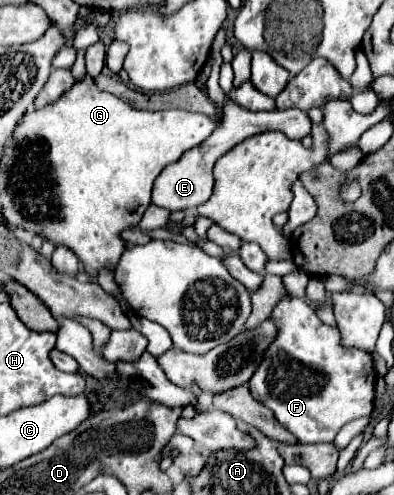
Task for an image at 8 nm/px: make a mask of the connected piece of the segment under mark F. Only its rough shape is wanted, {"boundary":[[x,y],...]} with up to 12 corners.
{"boundary":[[302,298],[248,386],[290,434],[332,442],[374,410],[370,352]]}

